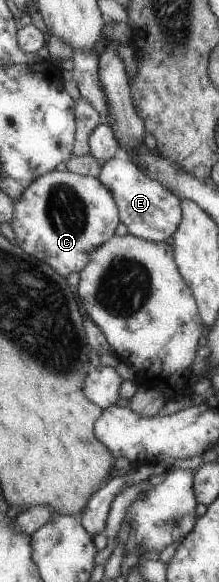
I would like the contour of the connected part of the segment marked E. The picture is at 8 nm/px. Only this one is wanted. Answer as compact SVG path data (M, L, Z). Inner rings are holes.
M120 155L112 157L100 164L96 178L111 194L118 209L120 223L126 227L128 234L153 243L161 243L173 235L180 222L180 200L160 183L145 177L131 160Z

